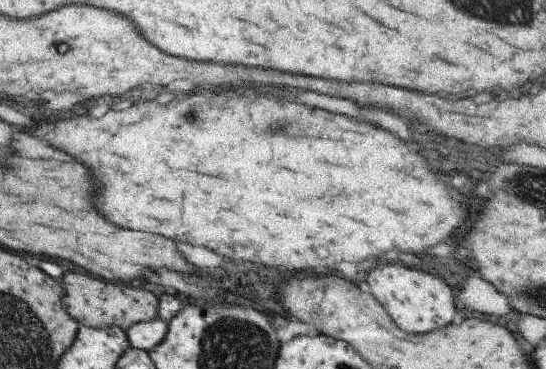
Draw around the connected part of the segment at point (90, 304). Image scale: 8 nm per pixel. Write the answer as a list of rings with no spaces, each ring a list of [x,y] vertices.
[[[76,271],[64,273],[62,285],[64,285],[64,293],[66,293],[62,297],[62,305],[64,305],[66,313],[72,319],[76,319],[78,324],[86,325],[86,327],[100,329],[114,326],[124,330],[128,329],[128,325],[134,325],[138,321],[152,321],[157,317],[158,298],[150,291],[144,291],[142,287],[130,285],[124,287],[116,281],[106,283],[102,279],[92,279],[92,275],[86,277],[86,273],[76,273]]]

